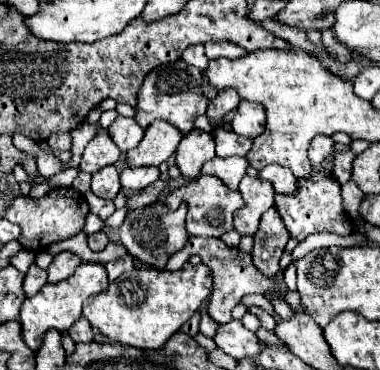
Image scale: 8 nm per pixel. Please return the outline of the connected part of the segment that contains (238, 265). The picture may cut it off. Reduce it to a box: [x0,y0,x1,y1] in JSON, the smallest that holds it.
[165,236,280,324]

